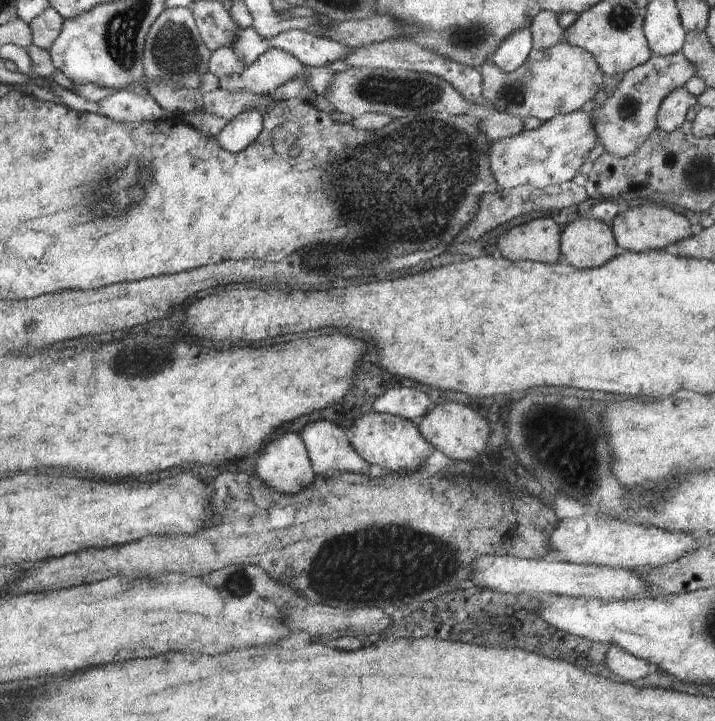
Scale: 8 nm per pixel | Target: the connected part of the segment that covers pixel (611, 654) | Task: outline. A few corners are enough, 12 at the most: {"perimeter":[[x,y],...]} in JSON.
{"perimeter":[[616,645],[606,648],[606,666],[622,680],[648,674],[648,662]]}

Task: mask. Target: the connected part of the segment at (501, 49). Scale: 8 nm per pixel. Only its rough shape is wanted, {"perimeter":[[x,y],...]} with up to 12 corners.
{"perimeter":[[529,28],[508,34],[490,60],[502,72],[518,70],[533,49]]}

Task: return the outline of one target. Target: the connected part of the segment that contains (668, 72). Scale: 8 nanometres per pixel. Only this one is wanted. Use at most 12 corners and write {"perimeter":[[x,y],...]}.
{"perimeter":[[653,54],[591,111],[598,143],[634,154],[696,68]]}

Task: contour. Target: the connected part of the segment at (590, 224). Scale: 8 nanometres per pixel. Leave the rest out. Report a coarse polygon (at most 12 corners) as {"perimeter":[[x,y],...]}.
{"perimeter":[[576,219],[560,233],[562,260],[598,268],[616,256],[611,226]]}

